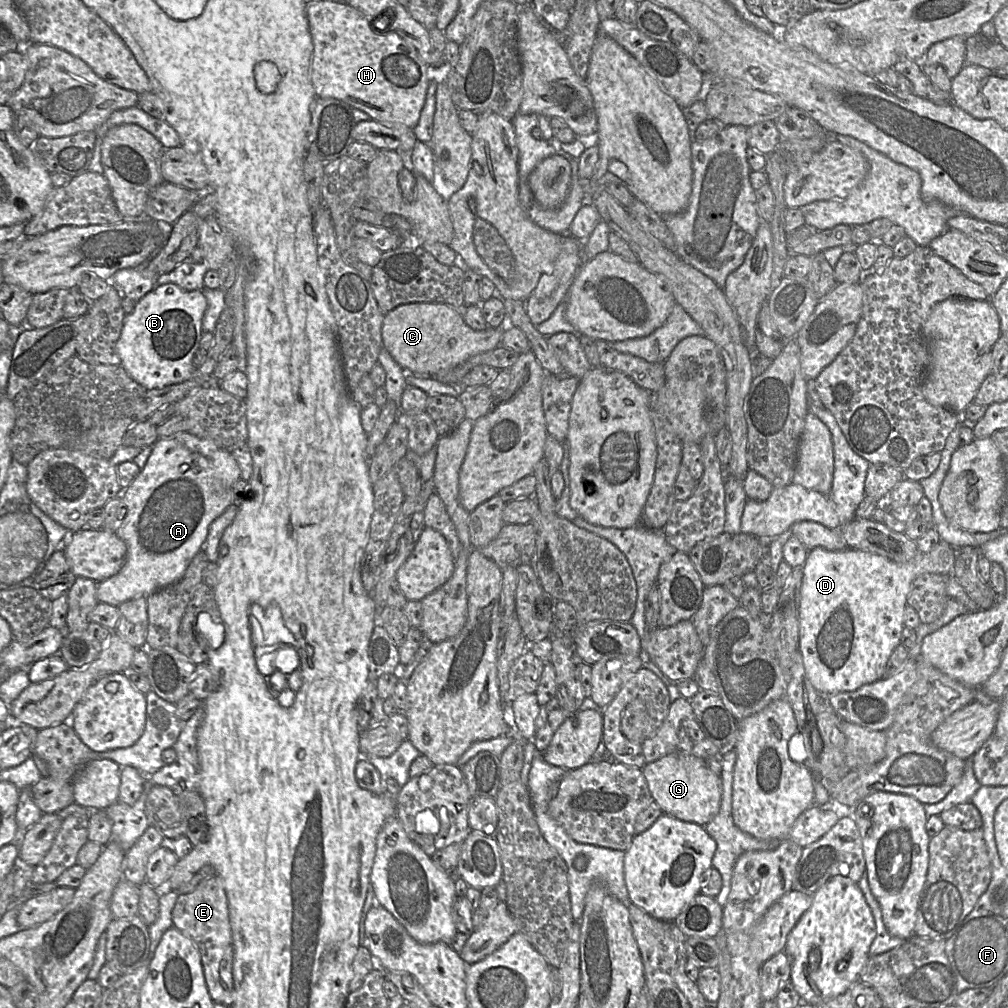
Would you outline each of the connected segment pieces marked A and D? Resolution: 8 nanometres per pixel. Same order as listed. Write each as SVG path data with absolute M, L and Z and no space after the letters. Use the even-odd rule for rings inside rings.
M189 432L159 438L151 451L144 468L120 494L127 511L115 533L126 544L127 557L117 574L97 583L96 597L100 603L118 607L123 602L148 596L180 580L194 556L203 549L212 522L232 504L232 486L241 478L240 467L231 452L218 447L212 440ZM182 464L190 468L181 472Z
M941 541L930 551L906 563L897 563L878 554L851 548L842 551L815 548L809 551L801 586L798 649L806 675L818 693L830 696L851 692L884 677L887 662L901 643L907 597L913 581L924 573L952 575L957 550Z

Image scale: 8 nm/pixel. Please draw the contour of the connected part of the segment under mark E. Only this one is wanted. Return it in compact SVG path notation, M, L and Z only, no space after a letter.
M219 876L202 880L190 893L178 895L172 910L173 927L191 939L198 948L208 993L214 1003L231 1006L235 999L233 980L234 949L228 900Z

